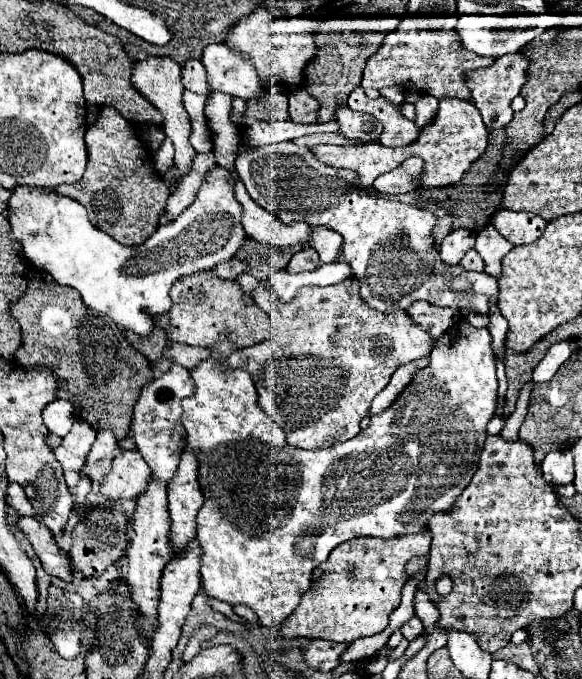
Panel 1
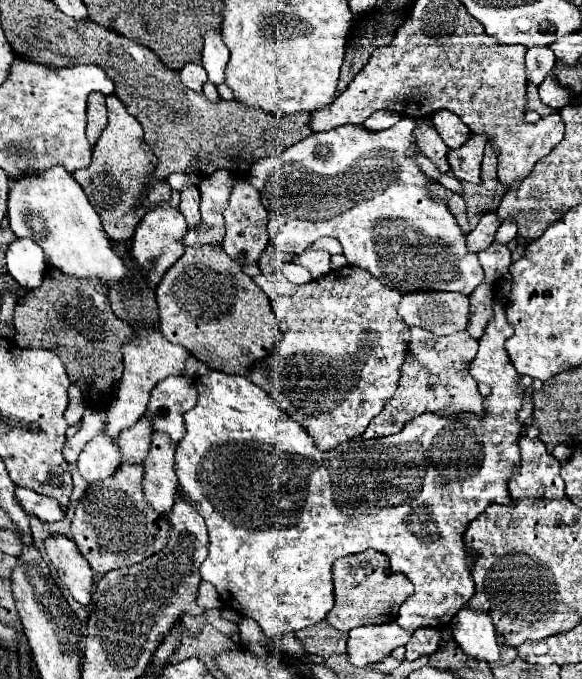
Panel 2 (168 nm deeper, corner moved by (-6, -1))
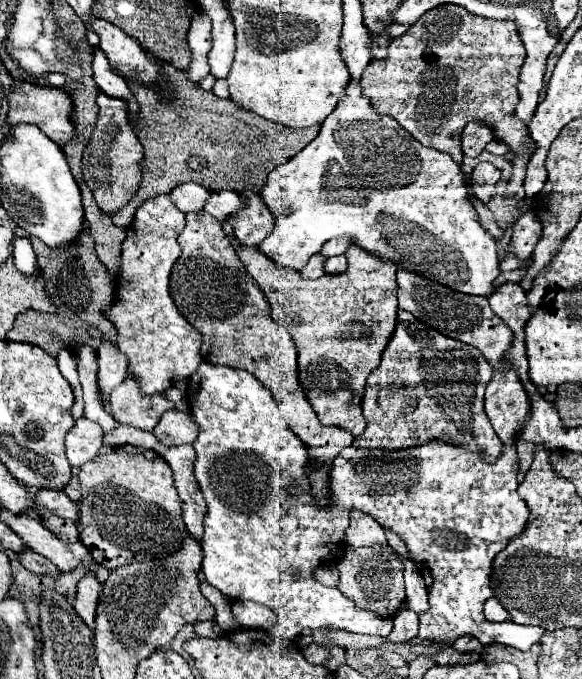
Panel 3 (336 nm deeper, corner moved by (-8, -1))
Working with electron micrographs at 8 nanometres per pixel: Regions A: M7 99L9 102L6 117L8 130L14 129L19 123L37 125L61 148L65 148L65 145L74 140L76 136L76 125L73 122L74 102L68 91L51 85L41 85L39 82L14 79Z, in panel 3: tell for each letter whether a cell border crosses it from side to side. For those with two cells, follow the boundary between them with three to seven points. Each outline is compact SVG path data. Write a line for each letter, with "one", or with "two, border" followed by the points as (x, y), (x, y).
A: one

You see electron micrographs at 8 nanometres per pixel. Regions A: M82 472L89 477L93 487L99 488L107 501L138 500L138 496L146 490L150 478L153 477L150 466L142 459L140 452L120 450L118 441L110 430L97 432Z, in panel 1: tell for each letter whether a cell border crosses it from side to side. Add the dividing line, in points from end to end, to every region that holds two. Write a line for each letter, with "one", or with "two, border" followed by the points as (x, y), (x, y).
A: two, border (119, 449), (111, 461), (110, 470), (102, 480), (100, 487)

